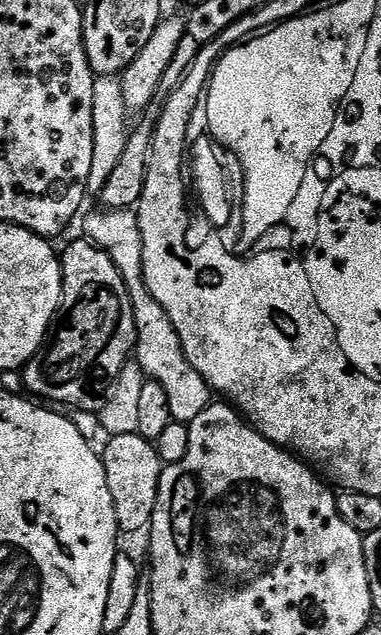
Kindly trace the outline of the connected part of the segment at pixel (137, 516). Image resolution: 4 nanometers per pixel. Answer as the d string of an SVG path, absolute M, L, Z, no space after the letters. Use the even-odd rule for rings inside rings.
M141 435L113 436L109 439L106 451L100 457L104 472L108 476L108 492L112 492L112 504L116 508L116 520L119 531L134 534L137 530L145 531L156 512L156 496L160 488L160 476L164 463L158 455L157 445Z

